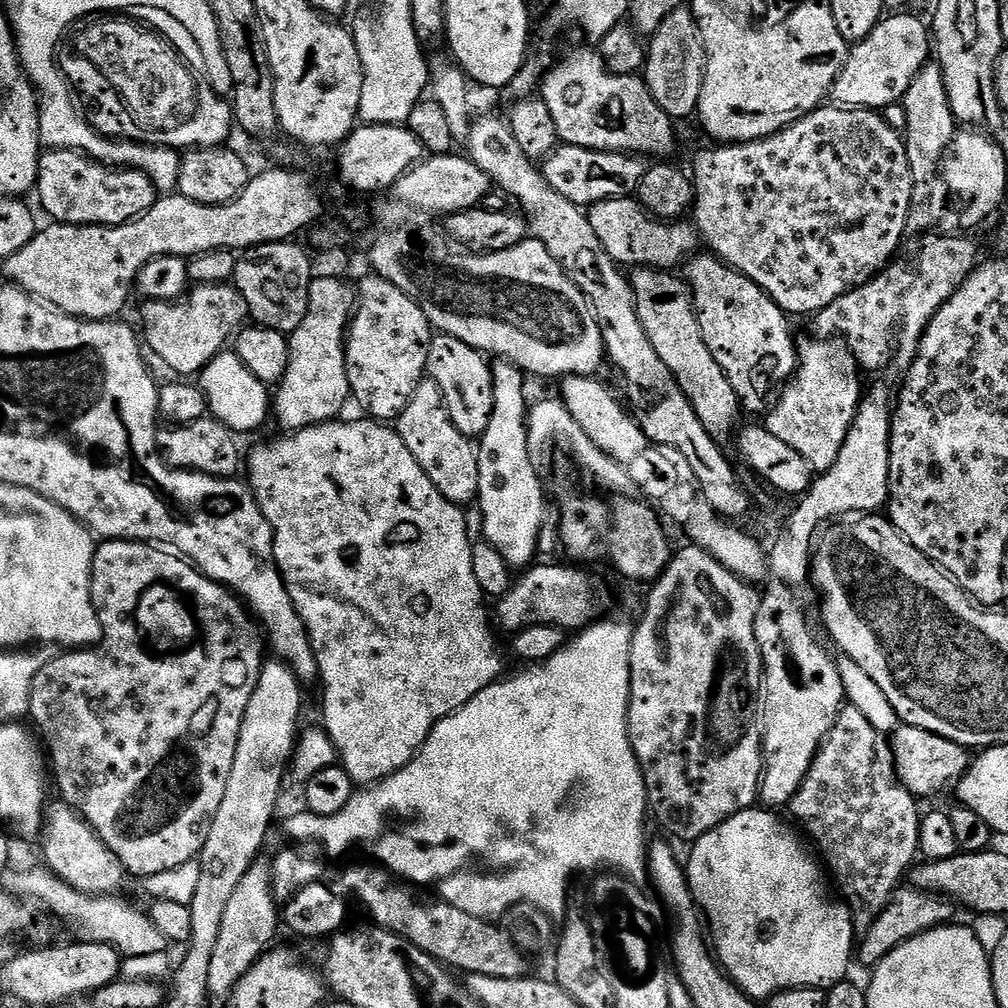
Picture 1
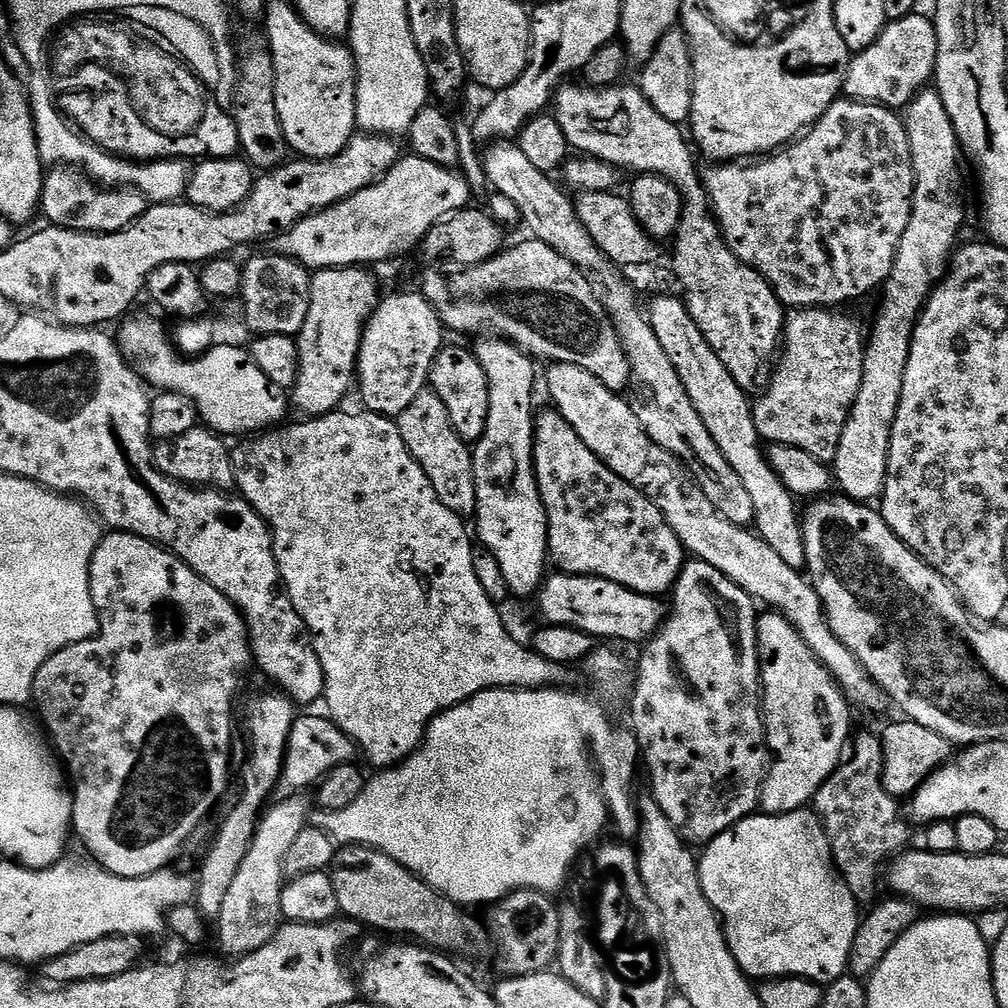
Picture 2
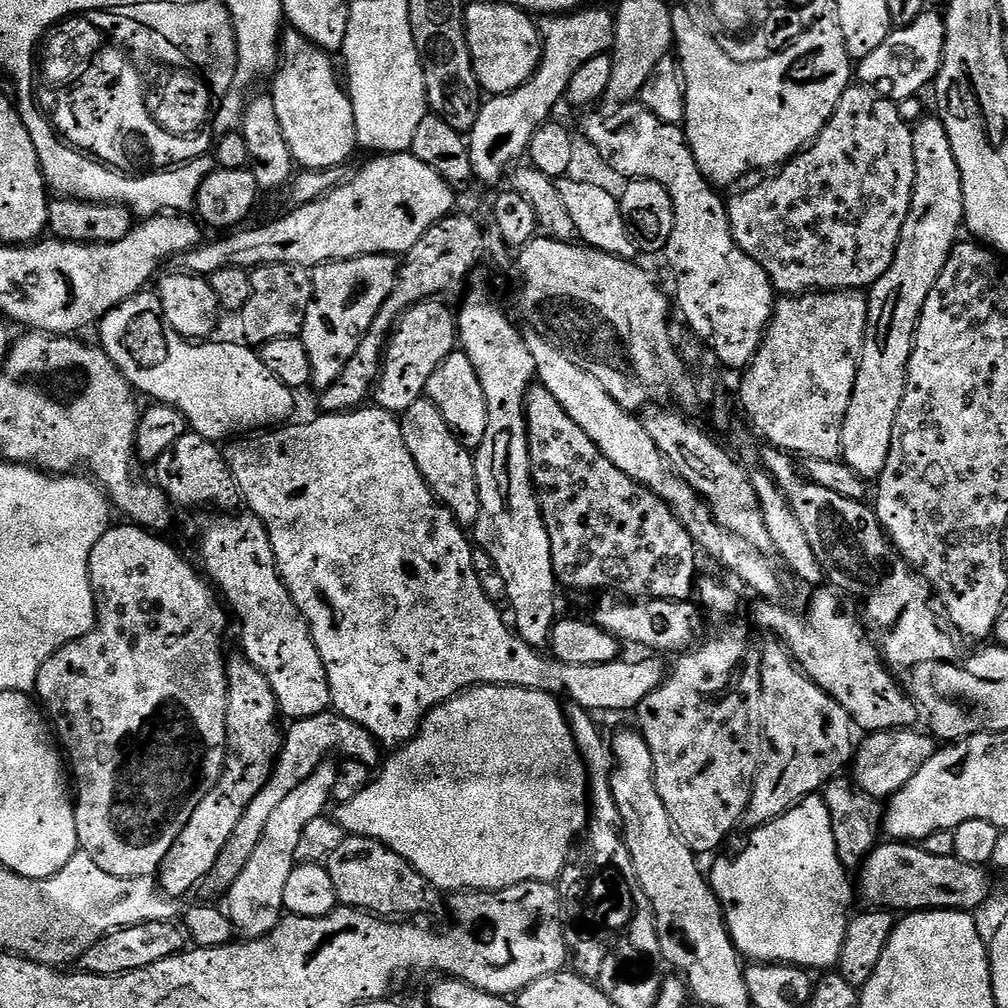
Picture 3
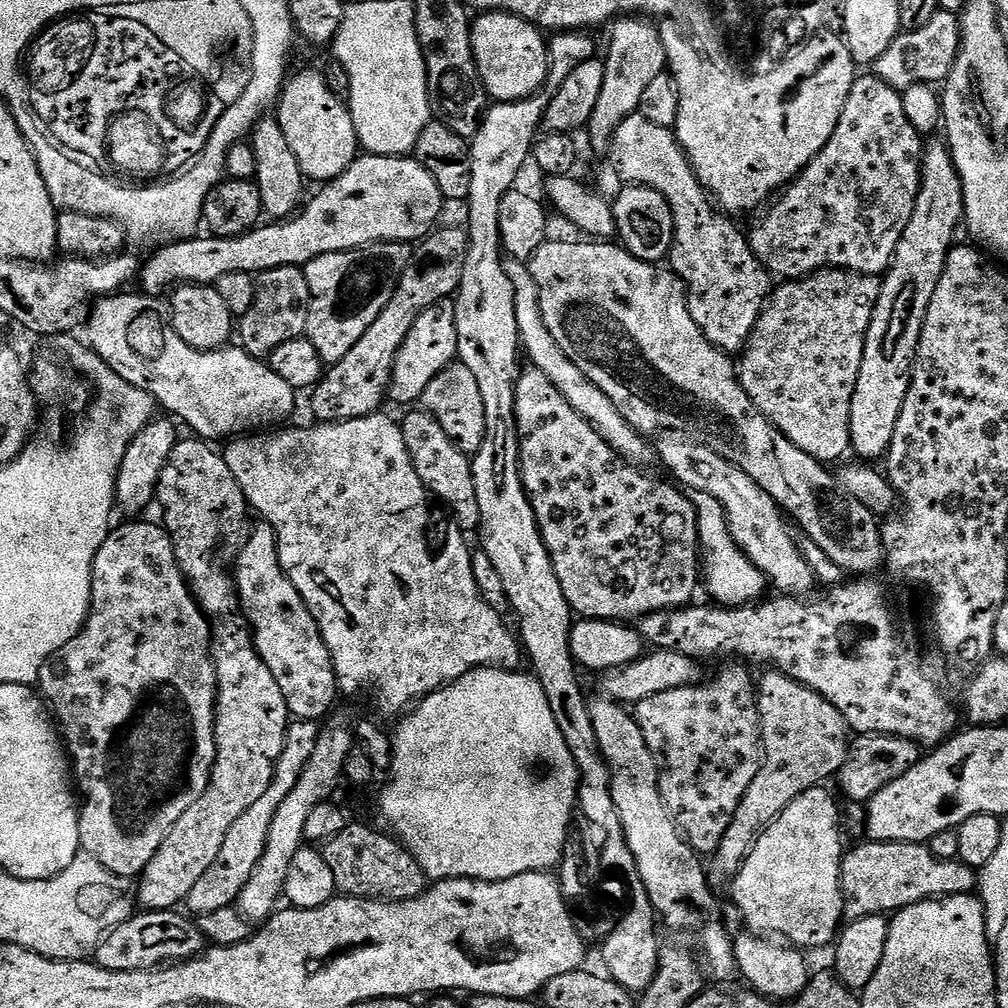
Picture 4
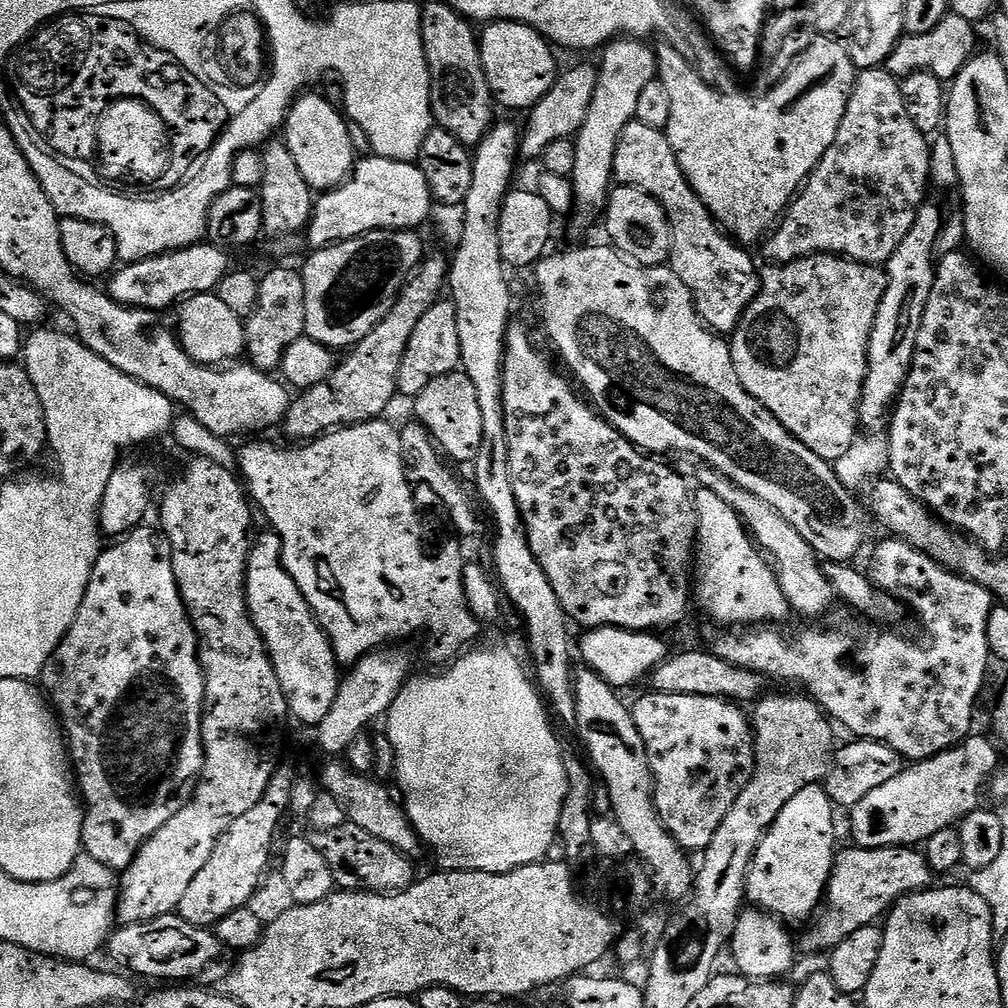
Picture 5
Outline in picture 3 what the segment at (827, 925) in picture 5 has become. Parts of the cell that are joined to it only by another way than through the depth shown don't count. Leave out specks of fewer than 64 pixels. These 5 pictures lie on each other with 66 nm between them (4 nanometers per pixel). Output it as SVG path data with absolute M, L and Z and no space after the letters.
M912 842L884 843L877 843L858 869L858 892L864 895L865 905L876 910L901 908L901 913L907 914L938 908L976 910L988 899L987 871L981 865L962 862L956 855L926 854L923 846Z

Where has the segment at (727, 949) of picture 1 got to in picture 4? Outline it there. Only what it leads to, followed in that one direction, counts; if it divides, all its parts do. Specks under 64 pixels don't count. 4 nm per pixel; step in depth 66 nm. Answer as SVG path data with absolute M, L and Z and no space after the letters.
M817 786L796 796L786 810L764 833L745 858L744 865L730 881L732 900L752 934L776 934L781 932L789 945L801 950L824 948L837 939L838 929L844 917L844 896L840 891L840 861L846 848L840 845L840 808L827 792L827 787Z

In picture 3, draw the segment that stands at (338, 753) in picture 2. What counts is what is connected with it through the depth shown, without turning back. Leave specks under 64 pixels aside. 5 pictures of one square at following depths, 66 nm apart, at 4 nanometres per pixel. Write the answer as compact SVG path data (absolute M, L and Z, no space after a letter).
M335 710L294 720L287 726L289 728L286 728L283 733L280 754L273 763L272 773L266 786L262 786L258 794L254 794L242 818L238 818L238 826L234 826L234 834L230 834L226 846L222 846L222 854L218 854L218 862L214 862L214 870L210 870L208 877L202 881L202 888L212 896L223 897L230 890L230 886L234 886L238 874L254 854L254 846L258 846L258 838L262 838L262 830L266 830L266 822L274 814L274 806L278 806L278 802L283 802L290 795L290 790L302 786L302 782L306 782L306 778L310 778L310 774L314 774L314 770L318 770L318 766L331 757L328 756L331 752L341 752L341 757L361 760L370 770L381 767L382 746L373 738L370 730L350 722Z

